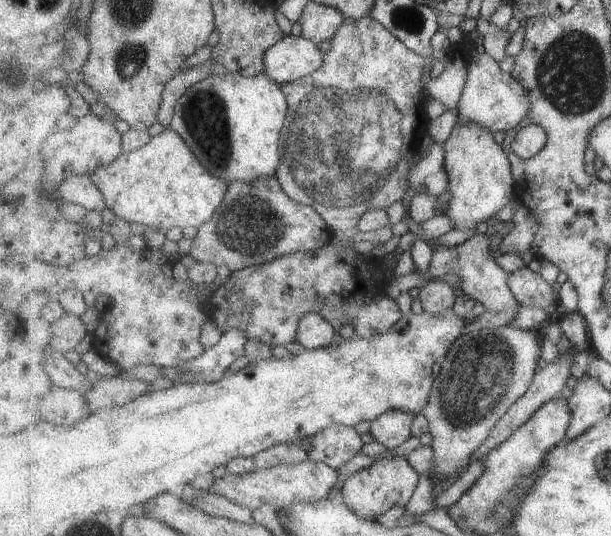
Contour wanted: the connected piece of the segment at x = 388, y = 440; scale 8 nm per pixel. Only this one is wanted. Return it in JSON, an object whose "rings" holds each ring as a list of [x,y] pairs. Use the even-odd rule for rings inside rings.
{"rings":[[[390,410],[372,422],[371,434],[375,440],[393,450],[414,436],[417,420],[416,414],[411,411]]]}

